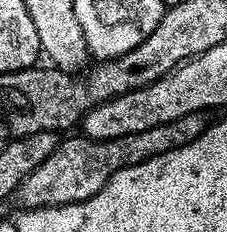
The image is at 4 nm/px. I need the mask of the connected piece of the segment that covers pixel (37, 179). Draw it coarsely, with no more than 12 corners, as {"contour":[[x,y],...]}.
{"contour":[[203,113],[59,145],[19,185],[24,209],[81,203],[117,172],[197,139]]}

